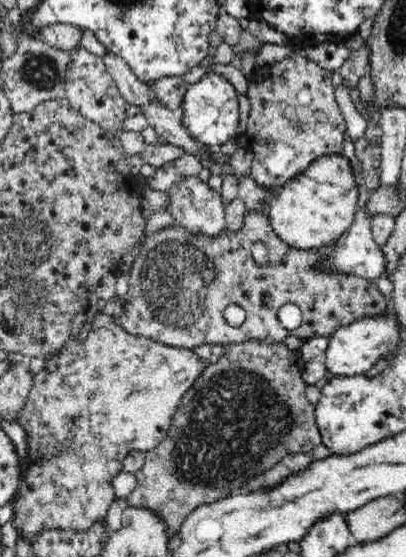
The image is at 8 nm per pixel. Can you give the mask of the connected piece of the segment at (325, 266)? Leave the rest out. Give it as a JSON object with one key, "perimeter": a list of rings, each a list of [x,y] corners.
{"perimeter":[[[346,135],[343,155],[348,164],[352,168],[352,174],[356,178],[357,188],[359,191],[359,200],[357,203],[357,211],[352,225],[347,229],[347,232],[335,243],[333,247],[323,251],[320,259],[314,263],[314,270],[316,272],[338,272],[338,274],[352,275],[359,278],[376,281],[384,273],[384,254],[382,254],[381,246],[376,243],[373,238],[373,231],[371,230],[371,216],[367,210],[367,199],[372,193],[372,189],[367,189],[365,186],[365,179],[362,173],[362,164],[358,157],[355,156],[355,147],[350,142],[350,136]]]}

